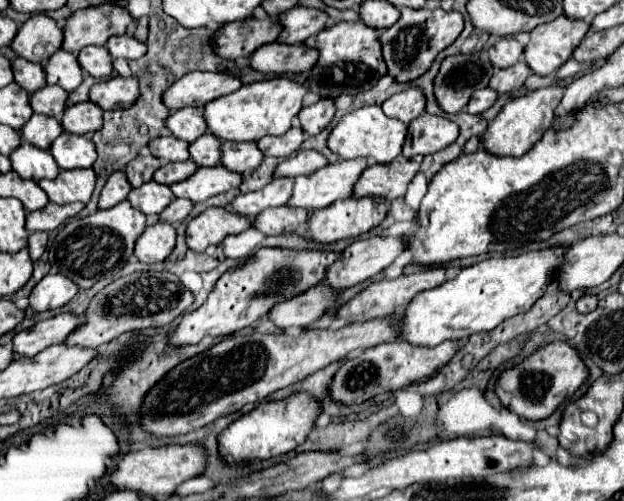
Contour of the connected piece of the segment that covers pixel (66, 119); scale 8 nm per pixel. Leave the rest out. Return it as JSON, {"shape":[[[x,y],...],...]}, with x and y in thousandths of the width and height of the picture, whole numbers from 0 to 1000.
{"shape":[[[127,204],[104,216],[104,228],[98,236],[101,259],[127,271],[162,259],[162,248],[165,248],[165,220],[146,204]]]}

